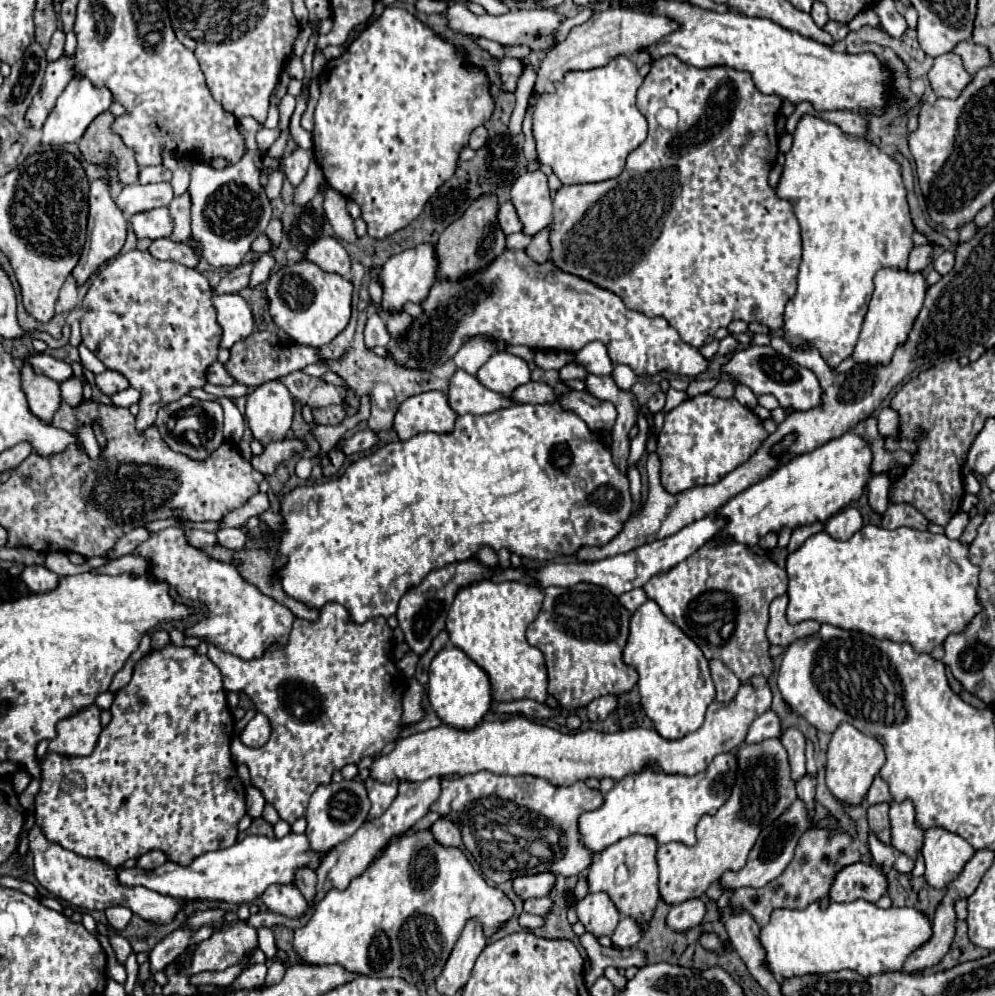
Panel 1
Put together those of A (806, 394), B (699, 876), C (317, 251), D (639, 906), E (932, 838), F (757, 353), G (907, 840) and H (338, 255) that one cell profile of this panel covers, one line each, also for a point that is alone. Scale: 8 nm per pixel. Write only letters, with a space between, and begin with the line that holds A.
A F
B
C H
D
E
G

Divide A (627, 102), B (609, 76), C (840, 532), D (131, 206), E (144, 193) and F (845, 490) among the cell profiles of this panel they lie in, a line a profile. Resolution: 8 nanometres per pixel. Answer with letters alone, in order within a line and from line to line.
A B
C
D E
F

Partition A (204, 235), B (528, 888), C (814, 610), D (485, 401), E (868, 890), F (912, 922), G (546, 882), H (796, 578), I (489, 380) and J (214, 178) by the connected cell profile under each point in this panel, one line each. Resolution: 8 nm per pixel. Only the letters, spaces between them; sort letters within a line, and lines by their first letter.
A J
B G
C H
D
E
F
I

